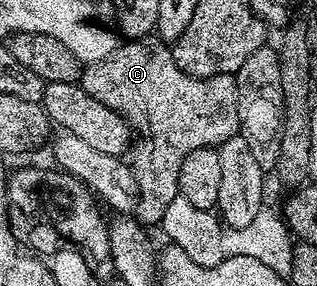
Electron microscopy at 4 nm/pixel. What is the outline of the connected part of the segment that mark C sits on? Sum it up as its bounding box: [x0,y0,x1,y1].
[80,41,239,225]

